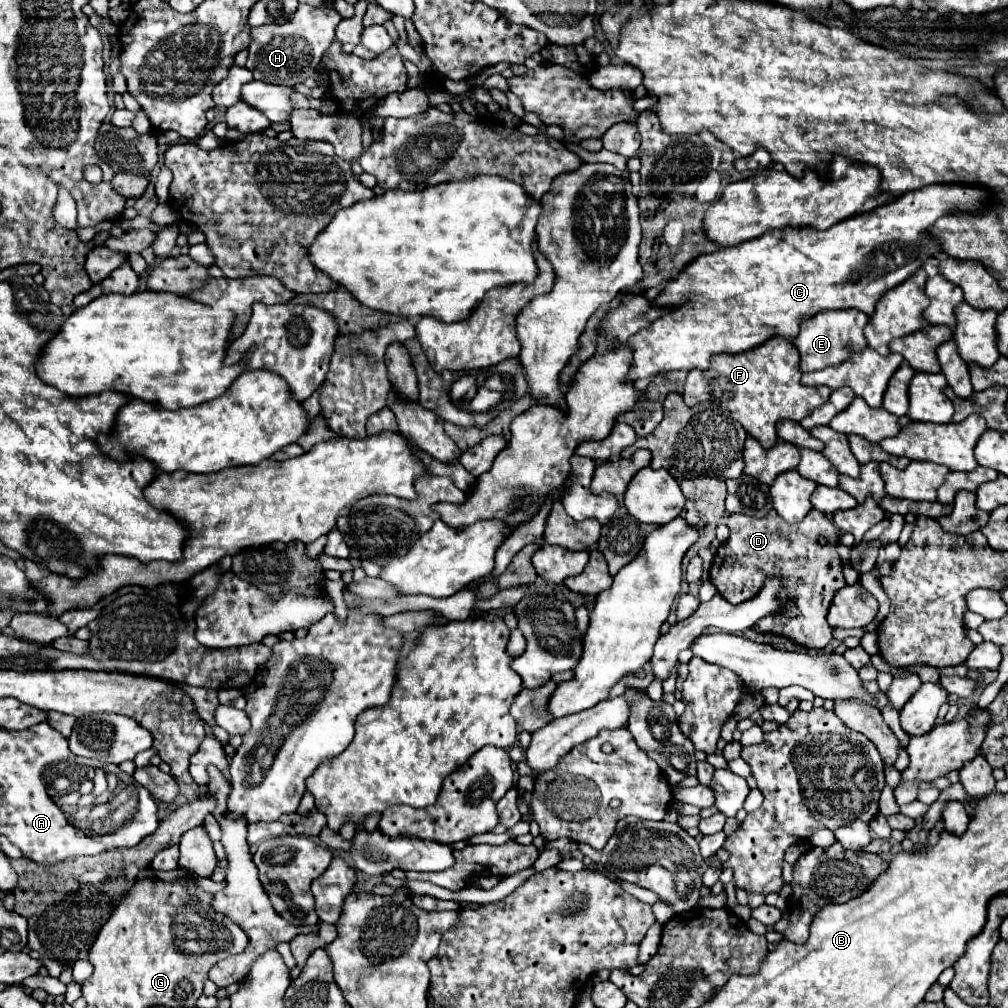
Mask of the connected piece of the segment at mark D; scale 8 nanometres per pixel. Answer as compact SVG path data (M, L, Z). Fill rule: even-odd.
M812 509L798 525L788 525L774 513L764 519L730 515L726 525L730 527L730 537L718 547L710 567L710 581L716 585L718 593L730 603L742 603L760 591L766 575L780 573L798 581L798 597L790 597L794 599L790 601L790 613L784 607L776 617L760 621L758 629L786 635L804 647L824 649L832 639L832 627L826 623L830 599L834 591L846 585L842 561L834 549L840 537L834 523L830 523L824 513ZM820 537L828 539L828 545L820 545Z

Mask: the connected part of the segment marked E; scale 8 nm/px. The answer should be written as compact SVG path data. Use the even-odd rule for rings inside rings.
M838 309L838 311L822 311L822 315L814 315L814 319L806 319L800 323L798 339L794 339L796 349L800 351L800 371L816 371L826 369L830 365L838 365L850 357L854 351L862 351L868 343L864 337L864 327L868 325L868 317L862 311L854 309Z

